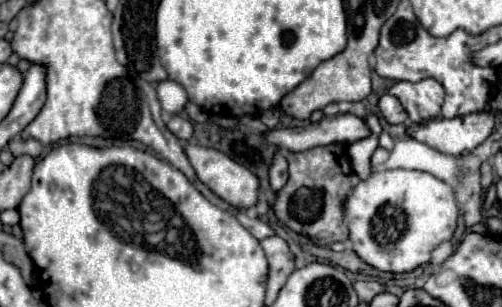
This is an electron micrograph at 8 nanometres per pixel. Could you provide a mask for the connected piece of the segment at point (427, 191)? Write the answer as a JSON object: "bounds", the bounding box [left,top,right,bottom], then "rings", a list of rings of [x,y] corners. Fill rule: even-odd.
{"bounds":[344,168,458,272],"rings":[[[402,168],[372,172],[370,178],[362,180],[346,198],[344,212],[346,212],[346,224],[350,228],[350,240],[354,242],[356,254],[364,262],[368,262],[370,266],[382,272],[410,272],[426,264],[430,258],[430,250],[436,248],[440,242],[452,238],[458,220],[458,208],[456,208],[452,186],[434,178],[428,172],[402,170]]]}

